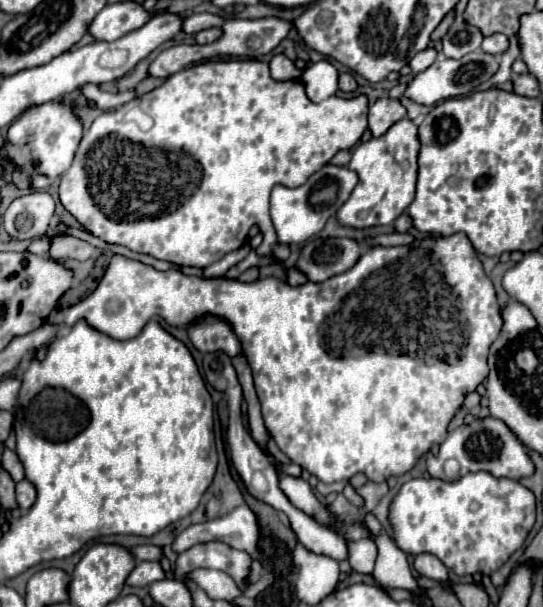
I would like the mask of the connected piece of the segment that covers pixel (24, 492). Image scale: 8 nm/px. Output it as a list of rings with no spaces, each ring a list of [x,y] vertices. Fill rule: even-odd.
[[[26,478],[16,484],[16,502],[22,512],[26,512],[36,502],[36,488]]]

